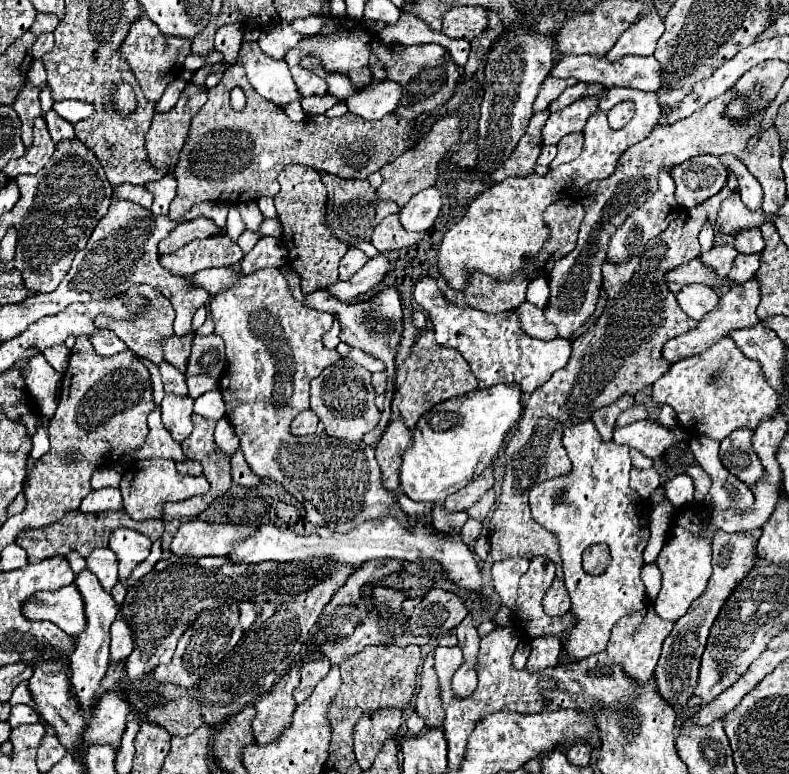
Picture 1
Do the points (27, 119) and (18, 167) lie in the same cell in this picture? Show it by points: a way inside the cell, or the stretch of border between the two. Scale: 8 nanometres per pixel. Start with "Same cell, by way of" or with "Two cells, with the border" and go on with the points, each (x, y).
Two cells, with the border (27, 148), (31, 147), (31, 144), (34, 140), (34, 121), (39, 116), (43, 116)

